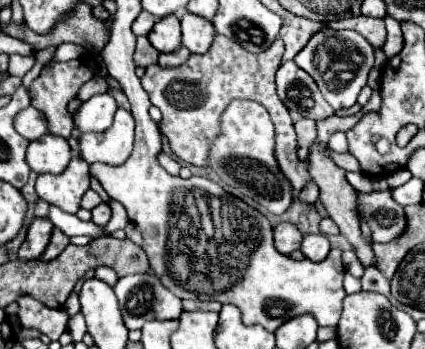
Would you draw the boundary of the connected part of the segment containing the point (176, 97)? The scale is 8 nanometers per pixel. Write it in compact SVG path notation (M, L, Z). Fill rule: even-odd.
M216 36L206 54L192 54L188 62L184 62L178 68L162 68L158 64L148 66L142 78L142 88L148 92L150 102L162 112L162 122L158 124L158 128L160 134L168 138L172 152L186 164L206 166L212 142L218 138L222 126L220 118L226 106L232 100L252 100L268 110L276 130L274 158L282 174L292 184L292 188L300 192L302 186L306 186L306 182L310 180L310 174L308 162L300 162L296 156L296 132L290 112L276 96L274 74L282 64L282 54L284 54L282 38L276 38L266 52L250 54L234 40Z

